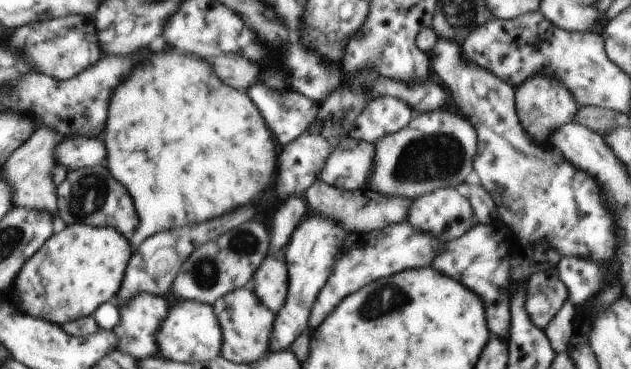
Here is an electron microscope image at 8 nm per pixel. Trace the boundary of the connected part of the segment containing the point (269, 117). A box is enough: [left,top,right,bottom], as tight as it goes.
[246,82,319,146]

